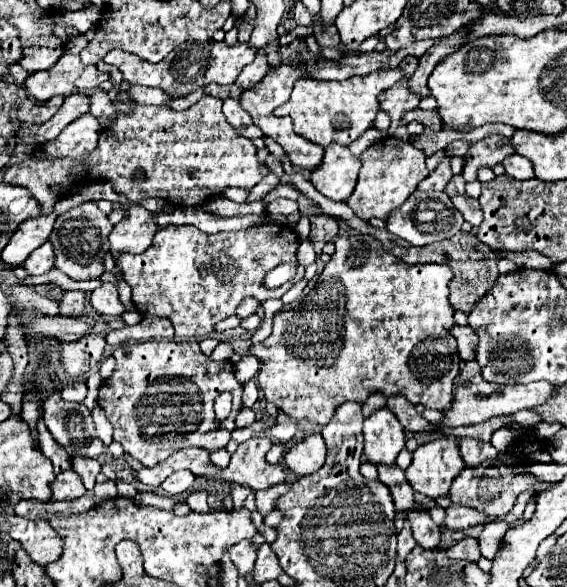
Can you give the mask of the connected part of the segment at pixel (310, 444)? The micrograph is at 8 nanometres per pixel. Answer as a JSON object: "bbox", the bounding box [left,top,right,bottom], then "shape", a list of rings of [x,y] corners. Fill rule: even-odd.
{"bbox":[284,434,326,476],"shape":[[[310,434],[298,444],[294,444],[284,454],[284,466],[288,466],[296,476],[308,476],[322,468],[326,458],[326,444],[320,434]]]}

